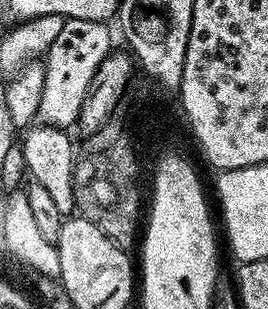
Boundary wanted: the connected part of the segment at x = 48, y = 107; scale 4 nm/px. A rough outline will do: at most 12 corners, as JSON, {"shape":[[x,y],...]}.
{"shape":[[66,18],[43,57],[37,121],[69,129],[101,62],[105,21]]}

